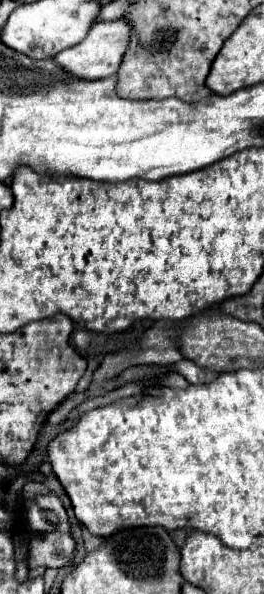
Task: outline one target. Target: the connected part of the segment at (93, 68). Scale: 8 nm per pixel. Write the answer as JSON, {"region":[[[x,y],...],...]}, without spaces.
{"region":[[[123,18],[113,20],[113,22],[97,22],[89,28],[83,42],[59,52],[53,60],[63,68],[63,72],[67,72],[69,76],[79,78],[79,80],[109,78],[117,72],[117,68],[121,64],[121,58],[125,54],[127,42],[129,42],[129,24]]]}

